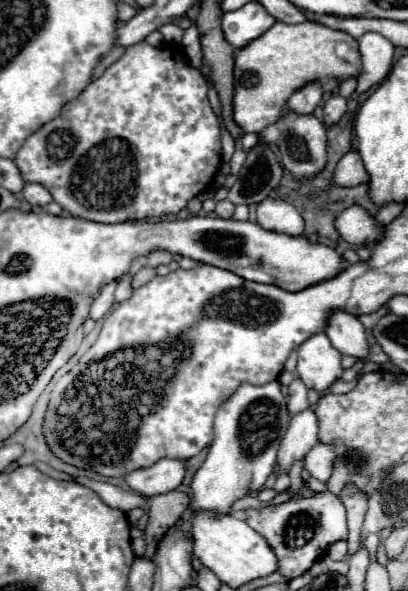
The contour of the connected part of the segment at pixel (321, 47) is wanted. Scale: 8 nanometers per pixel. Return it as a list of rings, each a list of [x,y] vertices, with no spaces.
[[[276,21],[266,33],[262,33],[258,39],[250,41],[234,55],[234,97],[232,97],[232,119],[244,133],[260,133],[264,127],[276,123],[280,119],[280,113],[292,95],[292,91],[304,87],[308,81],[316,81],[322,77],[336,77],[336,79],[348,79],[350,75],[360,73],[360,53],[358,53],[358,41],[350,37],[344,31],[334,31],[320,23],[300,23],[300,25],[288,25]]]

